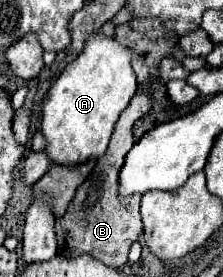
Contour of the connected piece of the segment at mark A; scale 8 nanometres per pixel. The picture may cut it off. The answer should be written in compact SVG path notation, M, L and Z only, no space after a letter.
M97 32L83 48L83 52L67 64L67 68L61 72L61 76L55 80L55 84L49 88L43 100L43 120L41 120L41 134L47 142L45 154L49 154L51 162L63 164L63 166L75 166L83 164L89 158L99 158L105 154L109 138L113 134L113 126L119 118L119 114L129 106L131 98L137 92L137 76L131 68L131 50L123 44L119 44L115 38L107 38L101 32Z

